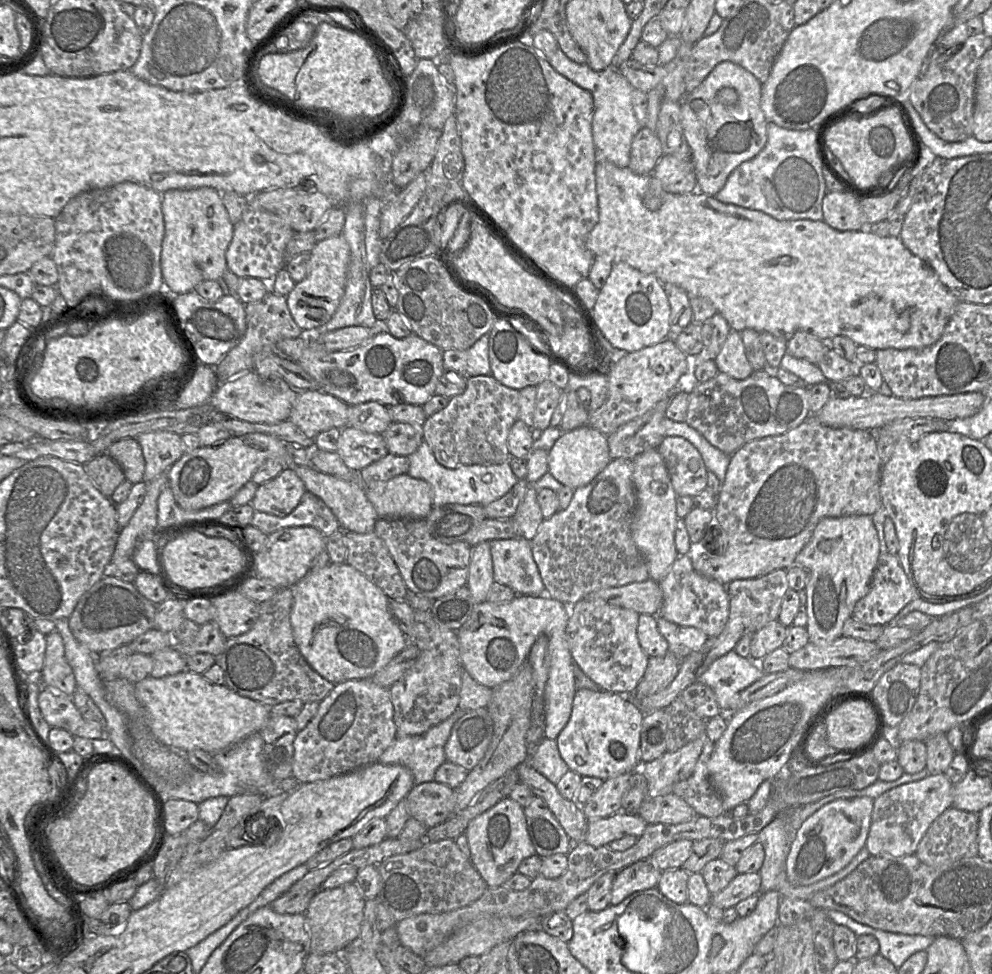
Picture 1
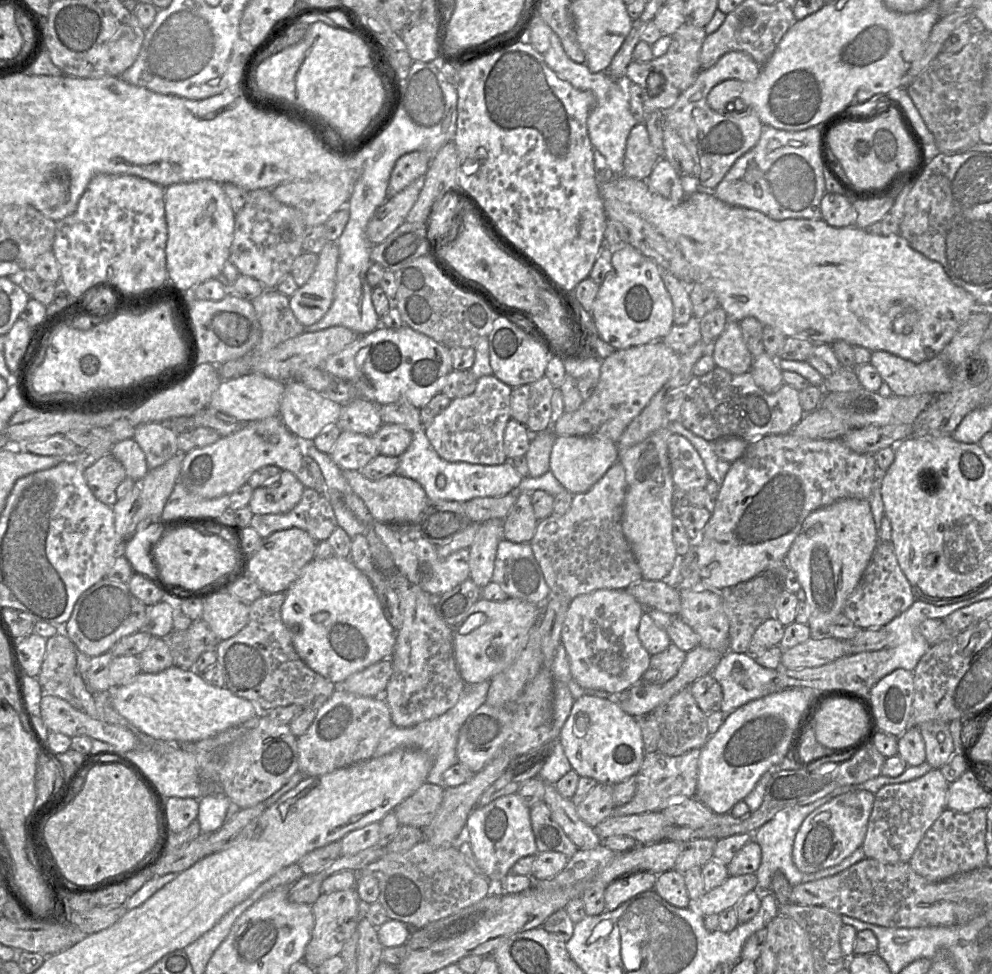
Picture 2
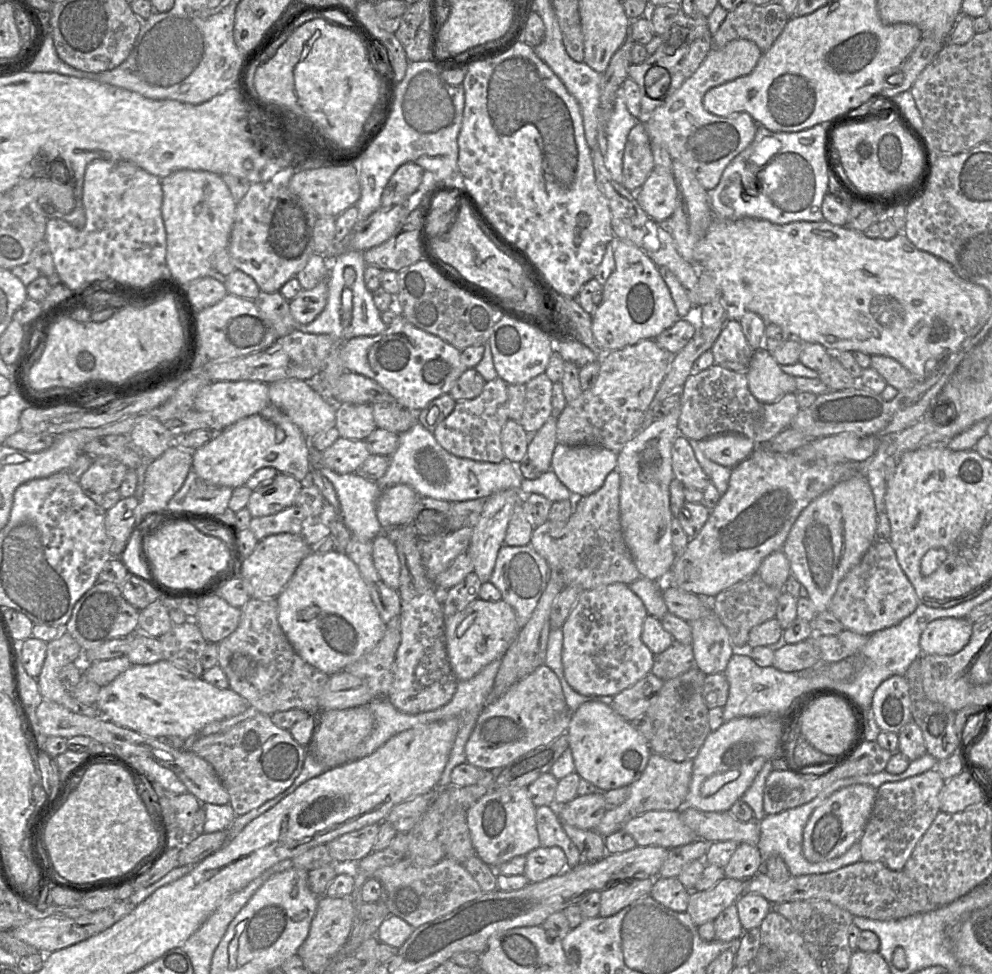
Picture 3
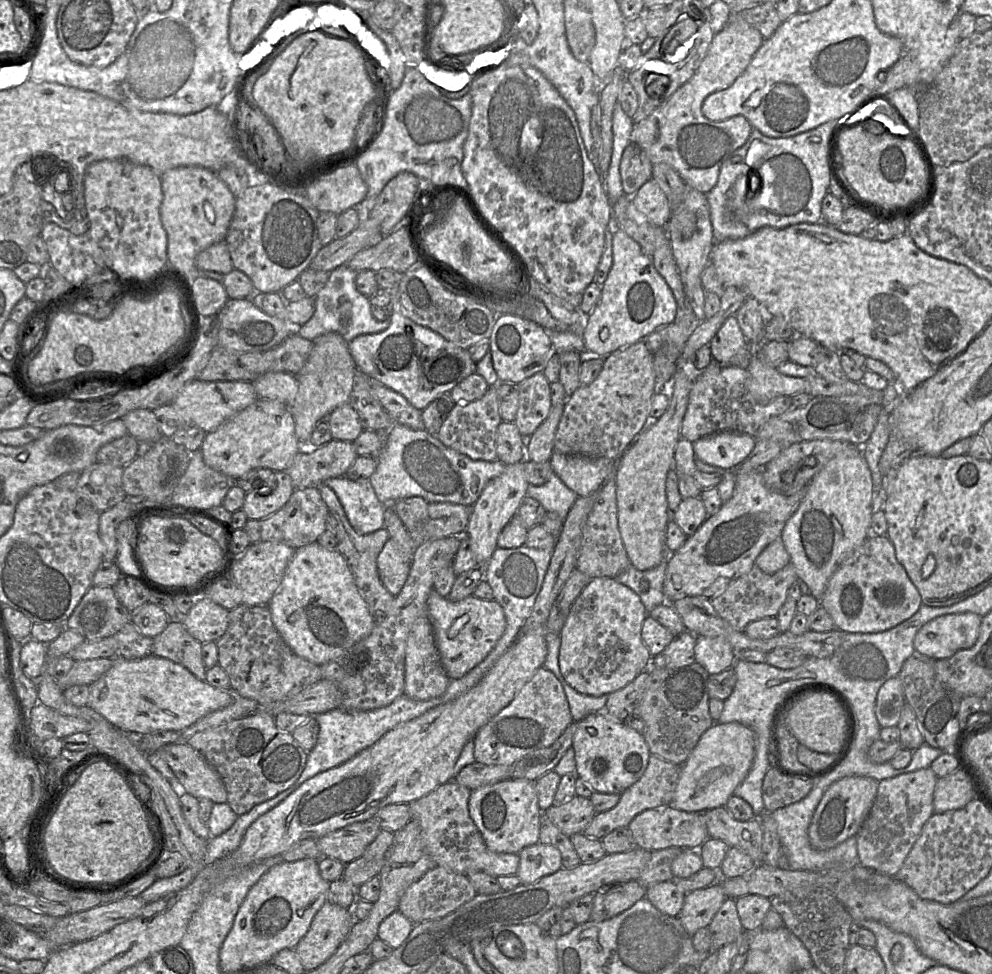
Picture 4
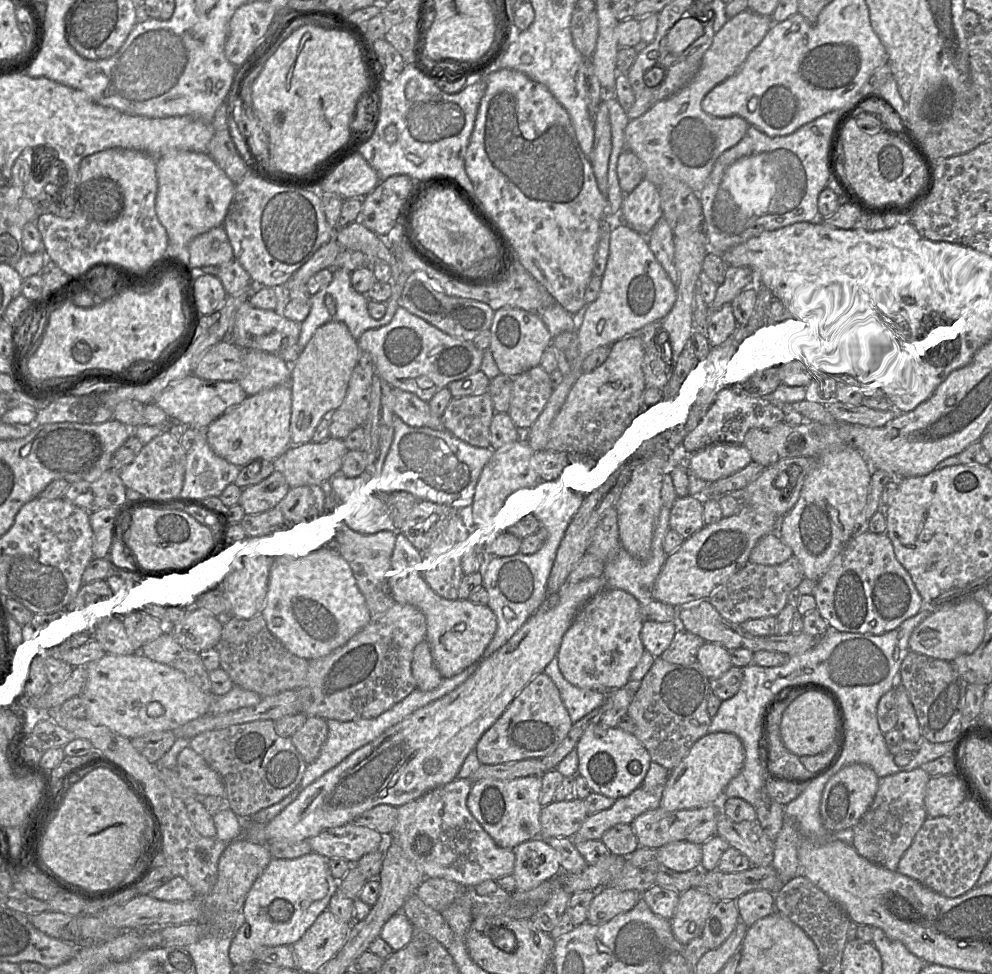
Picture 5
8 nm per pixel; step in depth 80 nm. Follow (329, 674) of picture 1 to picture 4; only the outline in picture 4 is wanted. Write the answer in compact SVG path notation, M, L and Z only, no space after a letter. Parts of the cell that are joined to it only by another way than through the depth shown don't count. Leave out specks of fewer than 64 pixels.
M318 542L295 549L268 608L275 628L288 647L297 656L318 666L344 655L354 644L368 636L376 623L360 594L345 557L338 550L326 549Z

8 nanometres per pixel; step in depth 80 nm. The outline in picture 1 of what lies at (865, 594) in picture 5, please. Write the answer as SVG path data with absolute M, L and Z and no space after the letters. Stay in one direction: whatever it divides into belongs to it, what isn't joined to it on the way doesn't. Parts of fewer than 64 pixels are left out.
M879 554L869 590L855 604L851 617L868 625L886 626L893 623L896 615L916 598L917 593L900 565L897 555Z

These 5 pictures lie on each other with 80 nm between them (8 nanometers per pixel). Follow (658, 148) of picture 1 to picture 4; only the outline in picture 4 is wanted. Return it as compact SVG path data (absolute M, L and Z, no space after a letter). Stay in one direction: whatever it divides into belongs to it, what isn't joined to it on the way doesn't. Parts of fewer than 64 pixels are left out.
M631 141L624 149L620 161L620 177L624 194L633 195L652 178L652 167L646 153Z

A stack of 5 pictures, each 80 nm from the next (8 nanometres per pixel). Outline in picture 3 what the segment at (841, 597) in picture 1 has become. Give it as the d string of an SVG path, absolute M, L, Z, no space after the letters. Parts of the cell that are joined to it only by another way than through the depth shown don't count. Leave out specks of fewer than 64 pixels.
M857 473L811 501L792 525L783 545L791 574L803 585L816 613L829 609L838 584L877 540L877 512L867 477Z

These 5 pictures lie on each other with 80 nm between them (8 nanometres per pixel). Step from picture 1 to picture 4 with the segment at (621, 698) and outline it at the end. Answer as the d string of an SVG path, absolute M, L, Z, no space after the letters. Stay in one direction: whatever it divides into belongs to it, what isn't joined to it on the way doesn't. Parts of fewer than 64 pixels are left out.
M604 712L589 714L576 725L572 742L576 772L596 792L621 795L642 777L651 753L641 733L622 721L613 720Z

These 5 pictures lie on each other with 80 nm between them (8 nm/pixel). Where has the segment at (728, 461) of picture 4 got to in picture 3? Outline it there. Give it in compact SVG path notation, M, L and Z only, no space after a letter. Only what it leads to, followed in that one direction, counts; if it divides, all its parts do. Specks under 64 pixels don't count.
M728 433L700 440L699 447L709 460L732 469L752 454L756 443L743 435Z

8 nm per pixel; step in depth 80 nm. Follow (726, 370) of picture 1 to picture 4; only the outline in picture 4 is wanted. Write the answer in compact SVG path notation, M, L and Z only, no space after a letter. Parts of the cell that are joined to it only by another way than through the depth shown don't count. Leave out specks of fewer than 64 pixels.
M736 315L728 317L709 343L712 359L721 365L747 369L755 349L744 337Z

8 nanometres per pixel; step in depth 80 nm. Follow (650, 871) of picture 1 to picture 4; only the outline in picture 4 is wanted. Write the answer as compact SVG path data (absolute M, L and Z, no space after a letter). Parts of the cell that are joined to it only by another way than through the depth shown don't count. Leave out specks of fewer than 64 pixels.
M627 881L602 889L595 893L591 920L605 921L632 907L646 897L647 887L639 881Z

